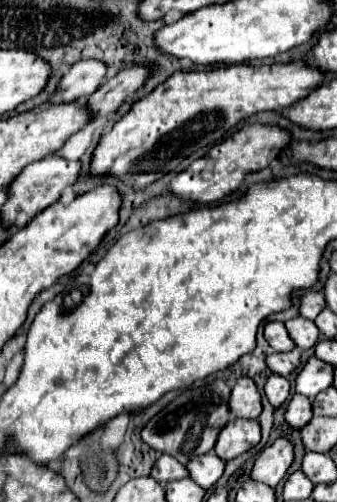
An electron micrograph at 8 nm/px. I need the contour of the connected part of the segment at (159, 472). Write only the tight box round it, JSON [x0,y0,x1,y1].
[151,455,187,485]

